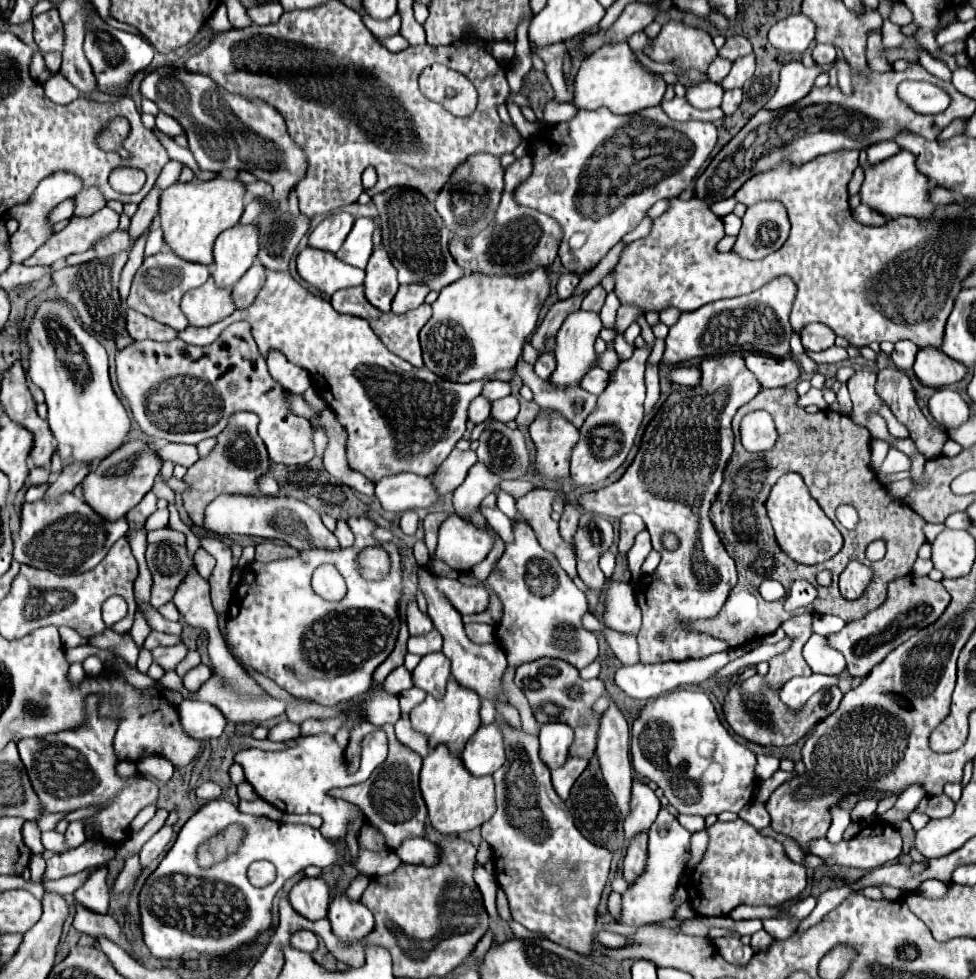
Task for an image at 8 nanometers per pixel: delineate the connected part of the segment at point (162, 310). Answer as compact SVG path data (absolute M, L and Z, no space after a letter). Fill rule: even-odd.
M162 250L154 256L144 258L142 266L138 268L134 282L132 282L130 296L128 296L128 308L154 318L156 322L172 326L174 330L184 330L188 326L188 320L180 310L180 300L188 290L204 284L208 280L208 276L210 276L208 266L186 262L186 260L178 258L174 252Z

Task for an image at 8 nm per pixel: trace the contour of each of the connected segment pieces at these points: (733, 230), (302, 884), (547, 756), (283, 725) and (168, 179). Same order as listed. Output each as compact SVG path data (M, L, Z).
M728 214L722 218L722 222L724 222L724 232L728 236L738 236L738 232L740 232L740 218L738 216Z
M302 878L290 890L290 904L308 920L326 918L330 904L330 886L322 878Z
M548 722L540 728L540 758L550 770L560 768L568 758L568 748L574 740L572 728L562 722Z
M278 722L274 728L268 730L268 738L273 742L288 742L288 740L294 740L300 736L300 726L294 724L294 722Z
M170 160L170 162L166 164L166 168L162 170L164 174L158 178L158 182L160 182L160 188L166 188L166 186L174 184L174 182L176 182L176 178L178 178L178 172L180 172L180 168L182 168L182 164L178 164L178 162Z

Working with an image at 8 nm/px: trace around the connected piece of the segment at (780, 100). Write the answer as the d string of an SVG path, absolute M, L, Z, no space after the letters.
M792 60L788 64L782 66L780 70L780 86L776 90L776 94L772 96L772 100L766 104L768 110L778 110L784 106L794 104L796 100L804 98L812 86L818 74L822 74L824 70L820 66L810 66L806 68L800 60Z

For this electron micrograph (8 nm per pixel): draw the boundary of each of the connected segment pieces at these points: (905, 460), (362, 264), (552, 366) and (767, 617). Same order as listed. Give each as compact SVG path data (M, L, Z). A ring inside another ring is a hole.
M890 448L888 456L886 456L886 470L890 470L890 472L908 471L910 470L910 458L904 452Z
M358 218L352 226L352 232L346 236L342 248L336 252L336 258L344 264L352 264L356 268L366 268L368 258L372 254L372 218Z
M552 352L542 354L542 356L536 360L534 370L536 370L536 374L538 374L542 380L548 380L548 376L556 370L556 358L554 358L554 354L552 354Z
M790 388L762 390L752 402L744 404L732 418L734 454L724 468L724 482L710 508L710 520L716 528L716 532L720 534L722 544L726 546L728 554L736 562L738 584L730 592L720 614L714 620L710 620L710 632L708 632L712 636L724 640L730 648L740 648L756 638L774 634L774 630L786 618L790 618L788 612L784 612L780 606L774 606L774 604L758 606L758 602L754 602L754 606L750 606L750 602L732 602L734 594L746 592L760 600L758 586L762 584L764 578L772 578L782 584L792 584L794 580L806 580L806 582L812 582L818 590L816 604L812 604L816 614L834 614L834 616L840 616L844 622L860 620L870 610L884 604L886 584L890 580L908 576L912 572L912 564L916 560L918 548L926 542L924 532L922 532L926 520L920 514L916 514L912 508L902 504L898 498L890 496L888 490L876 480L876 476L872 476L868 430L856 426L848 416L842 416L832 410L808 414L804 408L796 406L796 398L798 398L796 390L790 390ZM748 410L768 410L768 414L774 418L774 424L778 430L778 440L776 440L774 448L766 454L750 454L740 444L738 424L744 418L744 414L748 414ZM788 472L796 472L804 478L812 498L820 504L820 508L826 512L826 516L832 518L832 522L838 520L834 512L840 504L852 504L858 510L860 522L858 522L856 530L844 530L844 526L838 522L838 530L844 536L844 546L828 562L814 564L814 566L796 564L780 550L778 542L774 540L774 530L772 530L764 504L766 504L766 496L770 494L772 486L778 482L780 476L784 476ZM816 472L824 472L830 476L830 486L826 490L820 490L814 486L812 480L814 480ZM872 540L884 540L884 544L886 544L886 556L878 562L868 562L864 556L864 550L866 550L868 542L872 542ZM850 560L860 560L864 564L874 566L874 580L858 600L846 600L838 592L838 576ZM822 570L832 572L830 586L818 586L816 574Z

